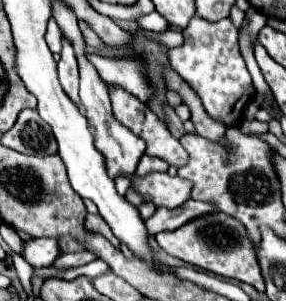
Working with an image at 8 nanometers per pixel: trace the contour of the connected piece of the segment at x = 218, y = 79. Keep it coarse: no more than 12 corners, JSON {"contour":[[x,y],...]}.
{"contour":[[192,18],[172,68],[220,124],[256,94],[230,18]]}

